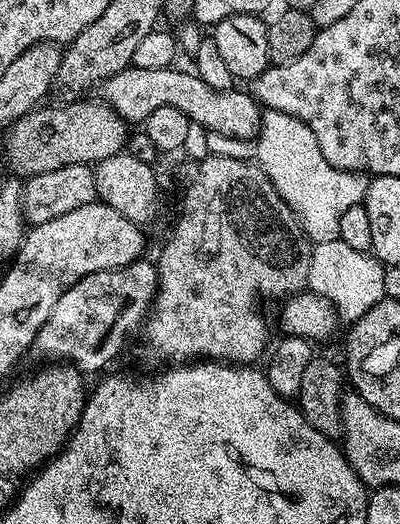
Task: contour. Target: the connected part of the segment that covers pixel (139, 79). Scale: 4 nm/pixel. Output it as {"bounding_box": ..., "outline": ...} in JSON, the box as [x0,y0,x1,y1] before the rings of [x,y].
{"bounding_box":[100,65,263,140],"outline":[[[171,65],[164,69],[140,69],[129,66],[120,73],[105,79],[100,85],[101,102],[107,103],[127,124],[145,124],[146,118],[164,105],[172,105],[172,109],[180,109],[191,124],[207,127],[207,132],[223,135],[229,139],[253,140],[258,128],[262,125],[263,108],[249,90],[231,89],[221,91],[212,89],[200,81],[193,70],[177,71],[177,66]]]}

